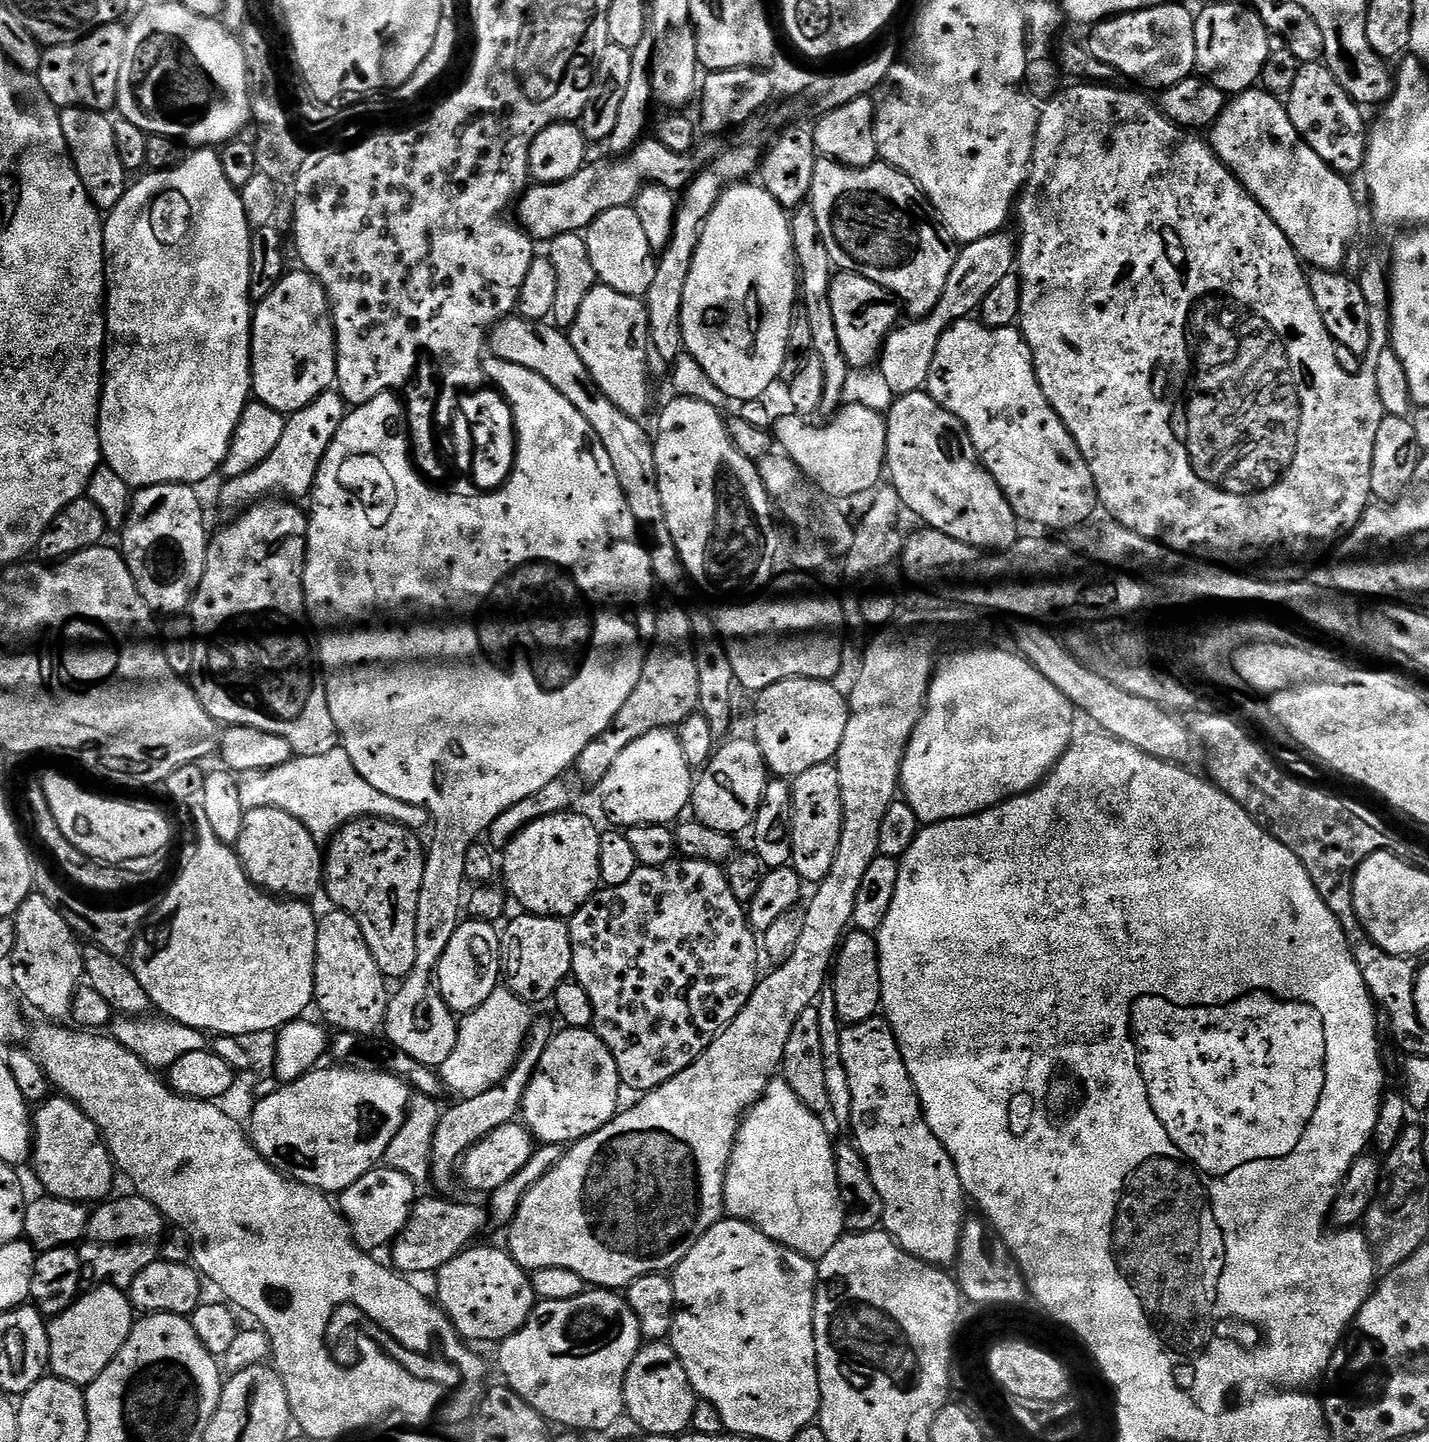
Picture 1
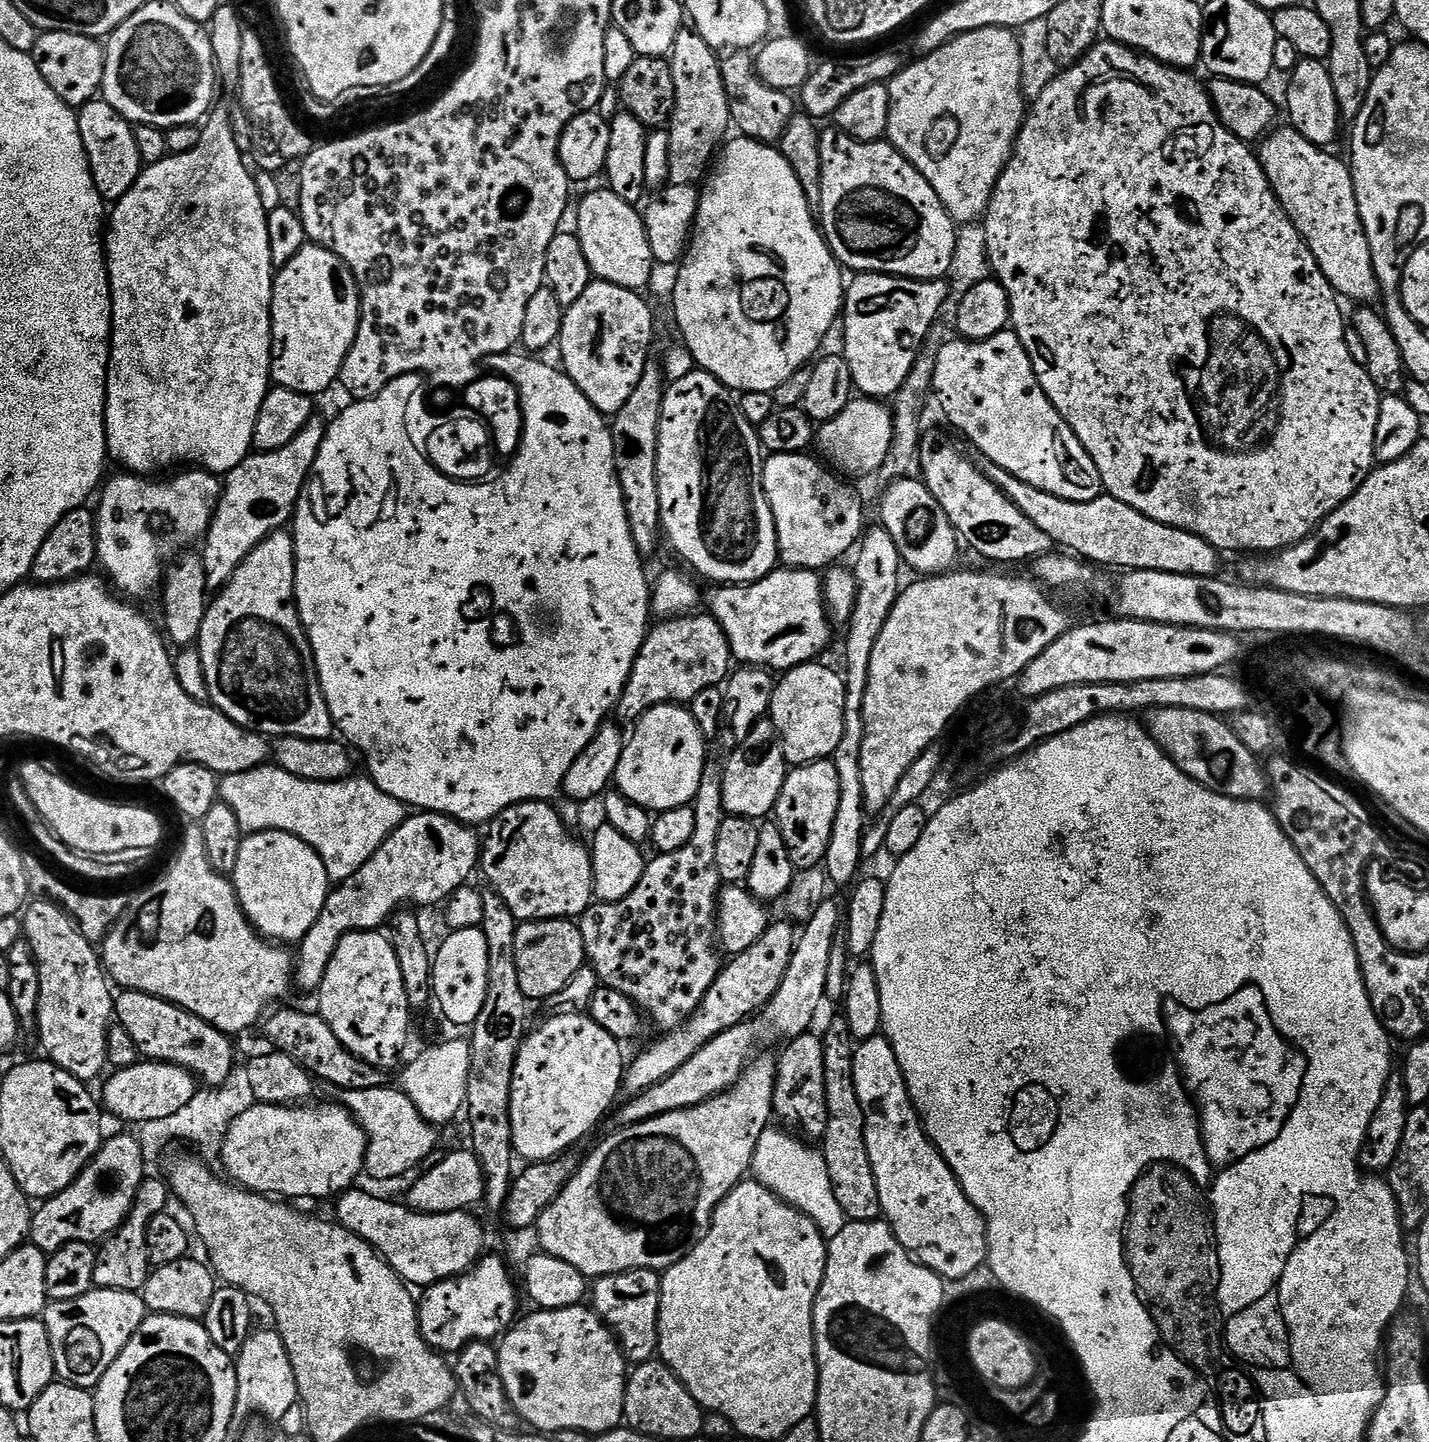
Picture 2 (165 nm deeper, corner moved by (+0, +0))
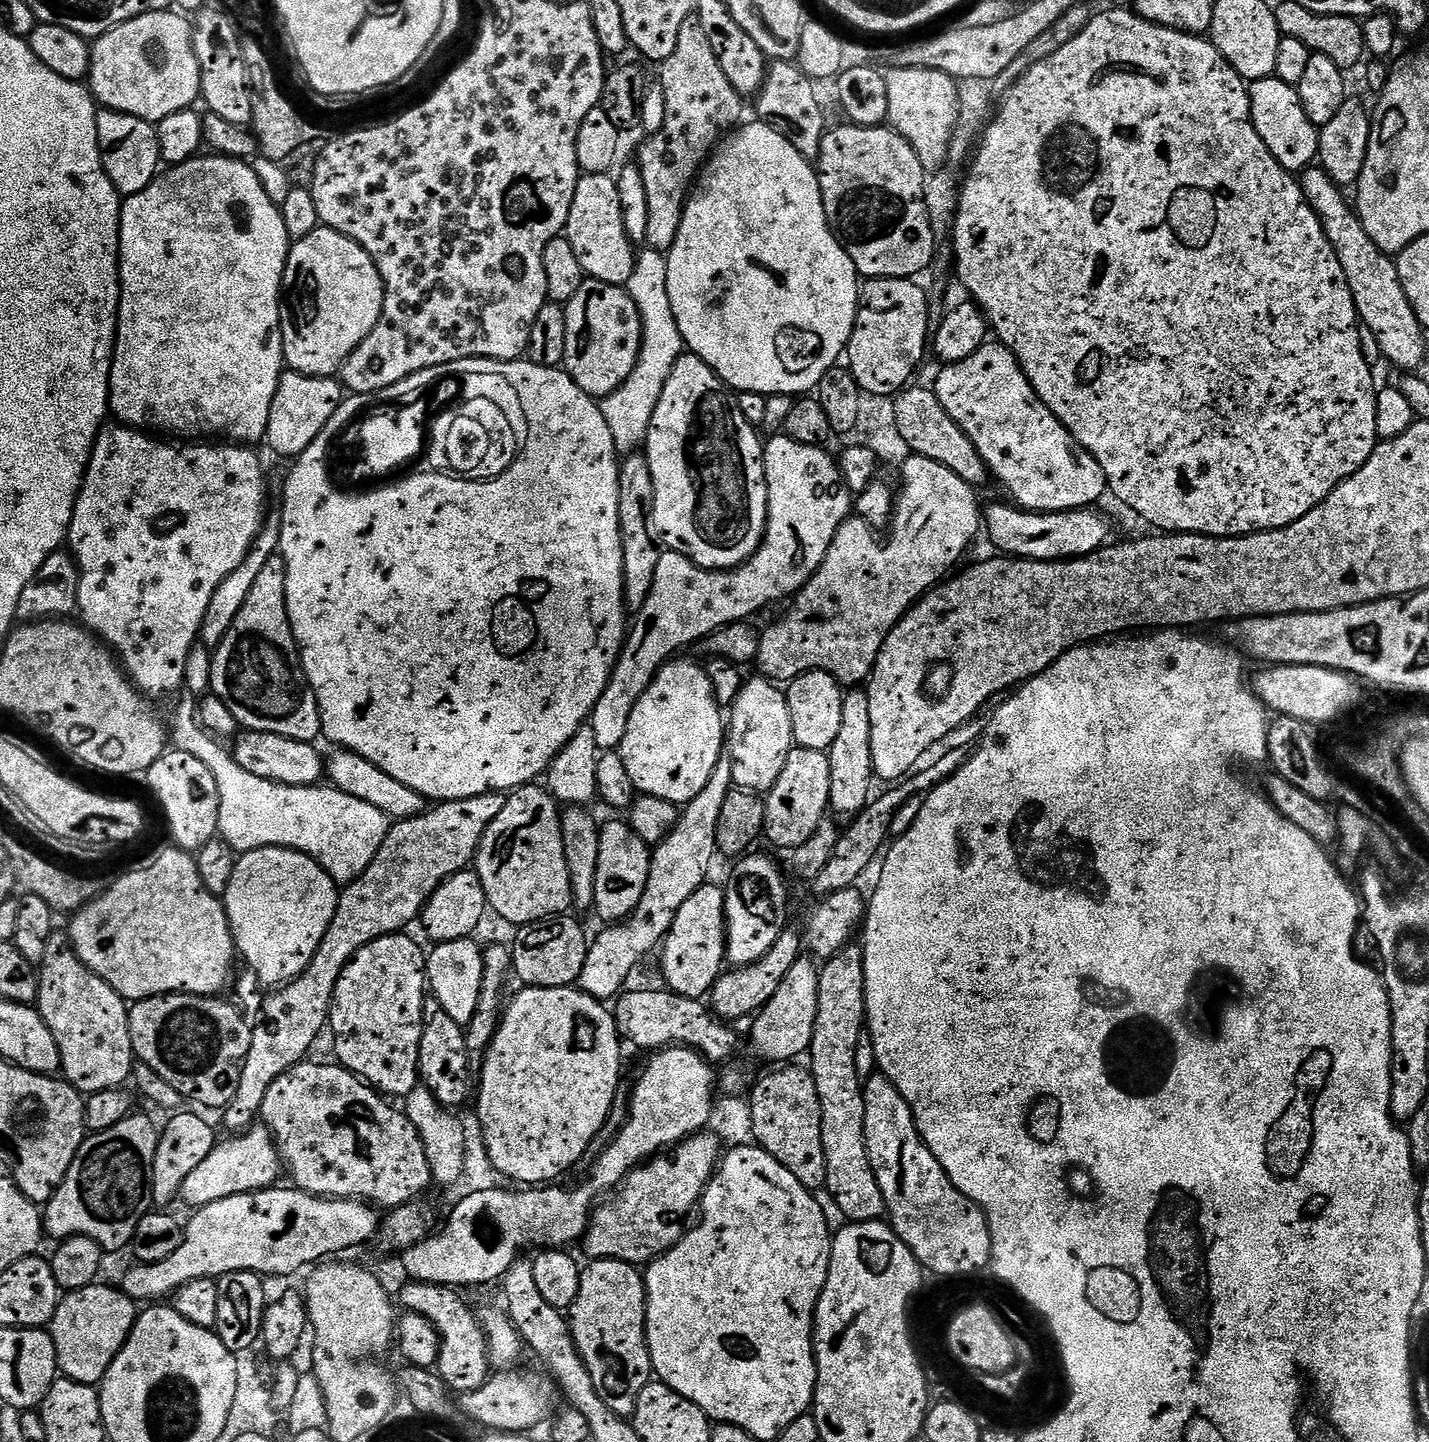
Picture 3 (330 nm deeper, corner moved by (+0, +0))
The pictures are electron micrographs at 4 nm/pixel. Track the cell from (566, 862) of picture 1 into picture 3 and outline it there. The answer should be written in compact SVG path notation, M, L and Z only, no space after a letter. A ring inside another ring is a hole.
M529 782L508 796L506 806L502 806L498 818L490 822L482 838L474 861L474 871L479 874L482 886L486 890L489 909L493 913L496 911L508 924L533 924L551 916L565 915L573 907L570 874L564 853L562 812L547 787L540 785L539 788L536 782Z

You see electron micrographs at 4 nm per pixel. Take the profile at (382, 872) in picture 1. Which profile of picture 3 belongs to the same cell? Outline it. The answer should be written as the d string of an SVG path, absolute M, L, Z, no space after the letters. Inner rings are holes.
M434 998L424 1001L424 1025L422 1026L422 1042L418 1046L418 1066L423 1087L438 1098L438 1102L449 1110L457 1110L464 1103L469 1103L470 1093L474 1088L473 1073L468 1070L468 1051L464 1028L442 1010L442 1002Z

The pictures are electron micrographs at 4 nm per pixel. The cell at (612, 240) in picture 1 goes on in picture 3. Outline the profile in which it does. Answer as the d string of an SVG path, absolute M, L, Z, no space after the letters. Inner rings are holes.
M602 172L581 175L574 190L574 202L570 206L566 235L570 246L574 246L578 262L582 262L585 277L601 280L607 284L627 285L630 274L634 274L638 252L626 234L626 226L622 222L622 202L618 202L618 186L611 175Z

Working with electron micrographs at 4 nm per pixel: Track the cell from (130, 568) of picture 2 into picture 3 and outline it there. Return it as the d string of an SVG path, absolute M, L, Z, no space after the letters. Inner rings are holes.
M108 422L101 427L100 433L96 436L96 443L92 445L92 456L88 460L88 470L84 473L84 483L81 484L80 492L76 495L76 509L72 511L72 525L68 528L67 539L67 543L70 545L70 551L72 555L76 557L76 564L80 568L78 612L79 615L84 615L85 621L83 620L83 623L112 649L113 653L118 657L119 663L122 665L128 679L149 698L168 696L171 692L181 691L181 689L184 688L186 658L190 654L190 650L197 647L200 628L204 624L206 610L210 606L210 598L214 598L214 590L218 590L218 586L222 586L222 582L225 578L230 574L234 574L234 570L238 570L238 566L242 566L242 562L248 556L248 551L252 549L252 544L258 538L261 528L265 527L266 515L264 516L264 499L268 496L267 490L264 489L264 464L260 461L260 456L256 453L256 450L253 450L251 447L239 442L176 442L180 444L167 444L164 440L167 439L157 438L147 431L138 428L130 428L119 422Z

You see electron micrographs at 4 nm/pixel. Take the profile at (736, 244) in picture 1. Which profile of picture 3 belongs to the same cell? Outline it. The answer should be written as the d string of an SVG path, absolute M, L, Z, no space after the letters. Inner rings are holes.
M763 122L755 123L745 123L731 134L725 135L705 163L685 203L682 226L678 226L678 238L674 238L674 246L666 253L666 290L670 294L674 322L678 322L685 349L691 355L702 358L702 362L706 362L706 366L710 366L710 370L718 374L724 385L737 393L757 392L766 397L786 395L800 398L815 393L825 374L837 367L839 360L836 359L845 355L860 309L862 277L856 271L850 254L846 254L846 250L832 233L832 227L828 225L820 178L816 175L815 167L806 158L802 158L802 154L798 154L798 150L794 150L794 146L790 146L790 142L786 142L786 138L778 134L778 130Z

